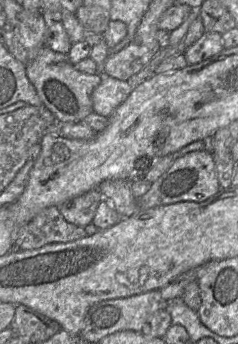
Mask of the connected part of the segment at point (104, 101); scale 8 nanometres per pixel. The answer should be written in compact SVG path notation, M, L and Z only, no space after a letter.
M104 63L97 64L100 84L93 90L93 112L103 117L110 117L134 89L128 82L115 79L103 72Z

